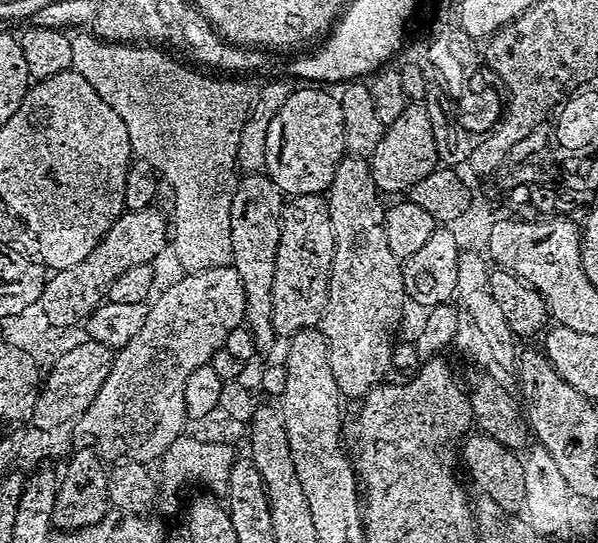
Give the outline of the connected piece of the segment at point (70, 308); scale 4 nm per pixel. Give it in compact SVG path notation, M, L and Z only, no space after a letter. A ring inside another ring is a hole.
M157 206L135 211L123 210L122 215L104 233L104 237L84 257L84 261L72 265L72 269L55 271L49 276L42 290L40 315L54 327L70 327L73 323L81 324L89 319L90 312L98 308L99 303L106 299L108 289L116 277L120 277L135 265L154 263L157 255L168 247L168 219L158 212Z

